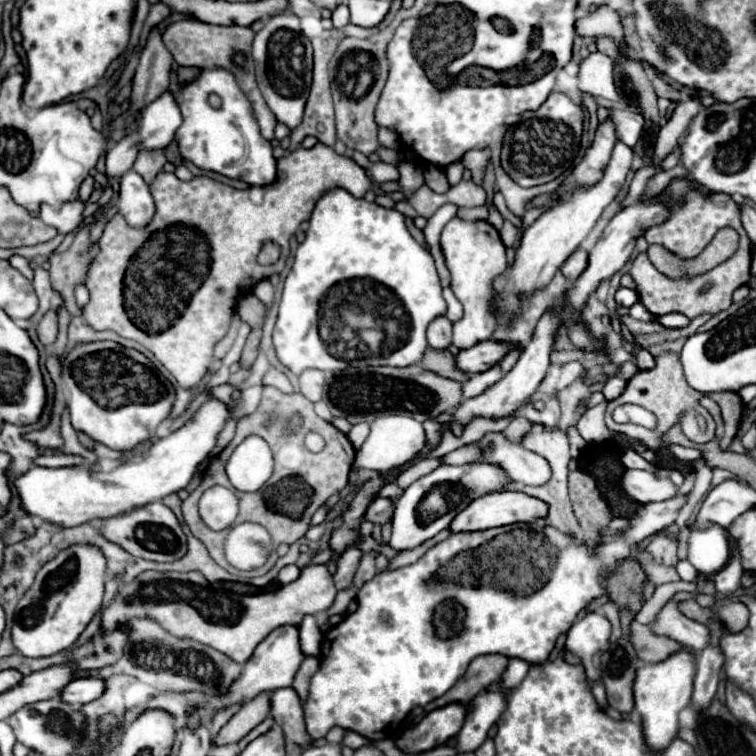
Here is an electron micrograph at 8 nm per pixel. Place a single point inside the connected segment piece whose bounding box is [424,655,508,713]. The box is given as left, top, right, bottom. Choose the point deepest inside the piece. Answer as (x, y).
(483, 671)

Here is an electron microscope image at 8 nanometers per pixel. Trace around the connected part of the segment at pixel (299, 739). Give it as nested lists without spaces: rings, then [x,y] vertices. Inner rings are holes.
[[[292,687],[276,689],[272,693],[270,715],[276,719],[276,725],[284,731],[288,741],[296,743],[298,747],[312,745],[312,739],[310,739],[310,735],[306,731],[306,723],[304,723],[302,701]]]

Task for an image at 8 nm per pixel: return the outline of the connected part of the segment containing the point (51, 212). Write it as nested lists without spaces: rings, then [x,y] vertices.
[[[68,201],[60,207],[50,207],[50,205],[42,205],[42,211],[40,211],[40,219],[46,223],[46,225],[52,225],[54,229],[58,229],[58,233],[66,235],[66,233],[72,233],[76,231],[82,221],[84,221],[84,203],[82,201]]]

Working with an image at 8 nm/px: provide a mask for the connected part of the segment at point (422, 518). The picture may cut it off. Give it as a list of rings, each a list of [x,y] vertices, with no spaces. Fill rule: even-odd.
[[[468,463],[468,465],[440,465],[432,473],[420,477],[414,481],[404,495],[398,499],[396,511],[394,511],[394,529],[392,529],[392,539],[390,547],[398,551],[414,549],[426,539],[432,539],[436,533],[442,529],[450,527],[452,519],[464,511],[474,499],[502,491],[510,483],[510,477],[500,469],[500,465],[488,465],[488,463]],[[428,491],[428,515],[422,511],[422,501],[426,499]]]

